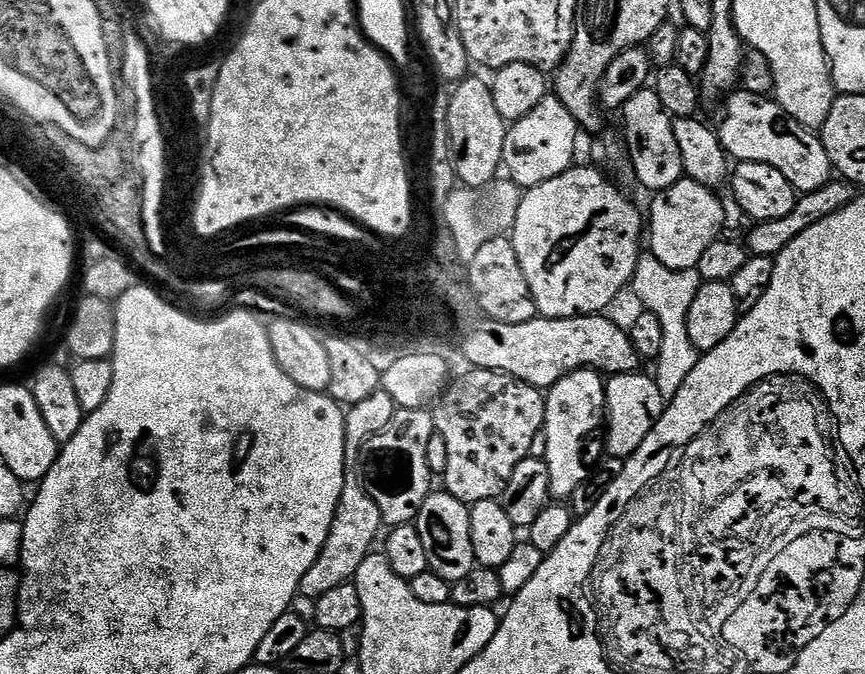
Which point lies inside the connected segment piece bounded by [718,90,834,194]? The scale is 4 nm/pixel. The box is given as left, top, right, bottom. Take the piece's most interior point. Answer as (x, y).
(754, 128)

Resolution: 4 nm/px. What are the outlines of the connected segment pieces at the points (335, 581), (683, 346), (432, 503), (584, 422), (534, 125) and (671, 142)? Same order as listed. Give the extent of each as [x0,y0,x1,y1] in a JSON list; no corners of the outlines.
[[299,390,397,602],[630,252,702,402],[414,490,477,582],[544,368,606,501],[502,94,578,190],[622,86,684,193]]

